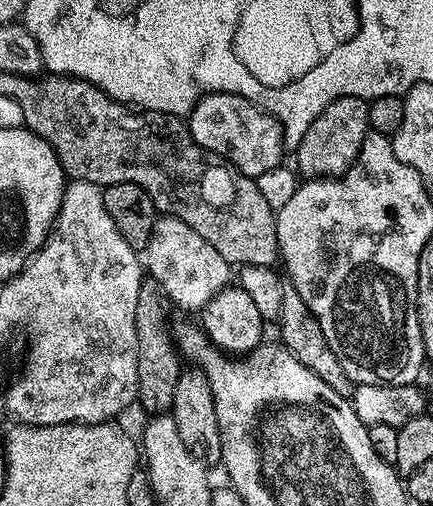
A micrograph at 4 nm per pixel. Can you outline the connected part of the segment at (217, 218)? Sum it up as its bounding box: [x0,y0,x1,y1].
[20,92,279,267]

